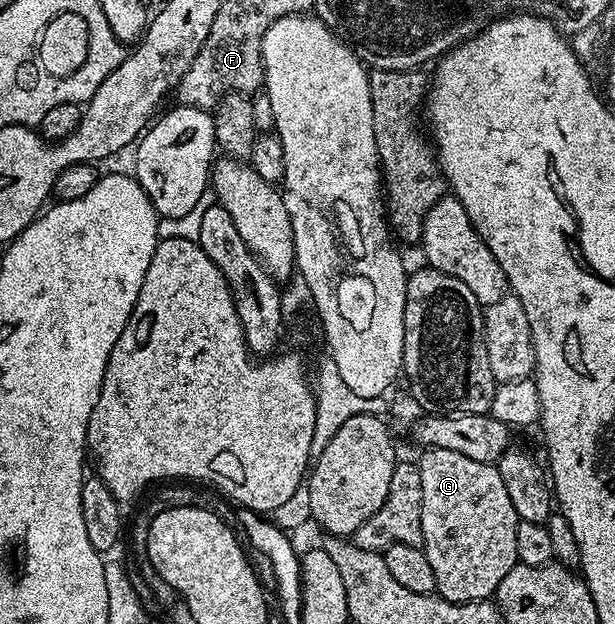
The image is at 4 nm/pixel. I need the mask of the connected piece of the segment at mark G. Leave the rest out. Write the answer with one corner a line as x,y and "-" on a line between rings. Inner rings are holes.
427,448
424,456
417,460
417,467
421,474
421,534
423,535
422,550
429,558
429,566
433,566
433,578
435,579
435,592
444,596
454,604
464,604
474,600
486,600
494,597
497,586
505,574
514,564
519,563
517,554
517,526
520,519
517,510
513,510
513,501
509,493
505,491
505,482
501,482
501,474
495,464
485,462
473,462
473,458
465,458
465,454
457,454
457,450
445,450
444,448

